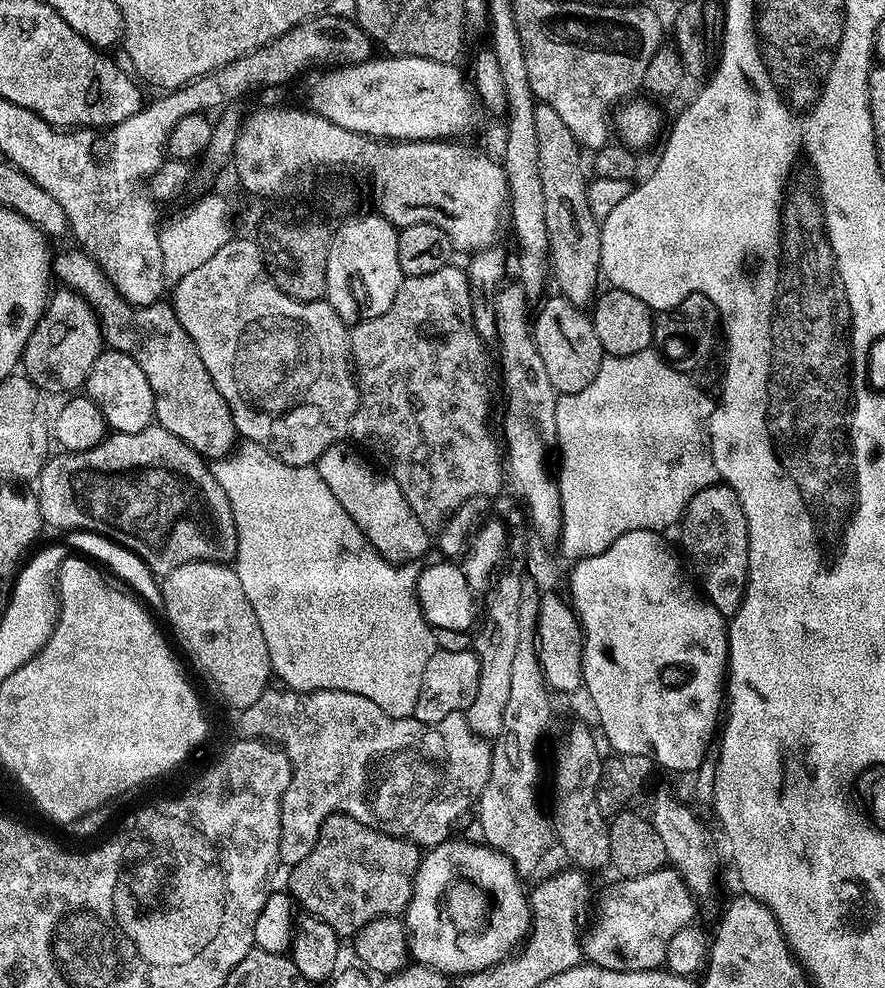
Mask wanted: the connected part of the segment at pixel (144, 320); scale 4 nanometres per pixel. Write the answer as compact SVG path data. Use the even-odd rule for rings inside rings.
M72 246L69 252L64 252L61 256L59 253L53 259L52 271L55 279L61 280L59 283L63 287L71 288L95 310L100 320L105 345L111 351L130 354L130 358L134 358L134 362L142 366L142 374L146 374L146 382L150 382L150 390L156 395L154 420L159 427L170 430L170 434L182 438L182 442L189 444L199 456L209 462L221 460L237 447L238 433L230 406L226 398L222 398L218 386L214 386L214 378L210 378L210 370L206 370L206 362L202 362L202 354L198 354L198 346L194 346L190 334L182 330L182 322L178 322L178 314L173 310L171 303L131 304L118 292L114 282L98 266L96 259L76 246Z

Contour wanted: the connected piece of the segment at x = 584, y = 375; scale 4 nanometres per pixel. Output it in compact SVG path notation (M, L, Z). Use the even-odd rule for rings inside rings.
M559 294L549 295L543 301L540 313L535 313L532 320L532 337L538 346L538 354L542 354L542 362L550 377L557 394L578 394L594 382L594 374L598 374L598 366L604 361L606 355L602 342L598 342L598 334L592 325L592 317L581 305L572 304L564 296Z

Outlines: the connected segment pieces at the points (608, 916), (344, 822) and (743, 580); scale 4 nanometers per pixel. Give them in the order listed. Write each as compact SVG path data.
M671 866L659 868L650 874L624 878L619 882L621 884L617 888L610 889L601 898L596 925L589 932L587 929L582 940L583 953L591 963L602 966L606 970L633 972L661 967L666 958L666 948L670 946L670 940L678 934L678 930L689 927L695 921L692 919L696 916L697 897L692 895L679 872Z
M337 814L331 816L322 826L318 842L302 862L291 865L287 891L293 901L300 904L305 913L317 916L330 926L341 938L355 937L374 918L379 916L400 916L407 909L416 886L416 875L420 872L422 848L397 836L378 831L353 816Z
M723 482L694 494L684 508L684 548L704 583L703 595L725 618L735 616L748 585L748 523L738 494Z

